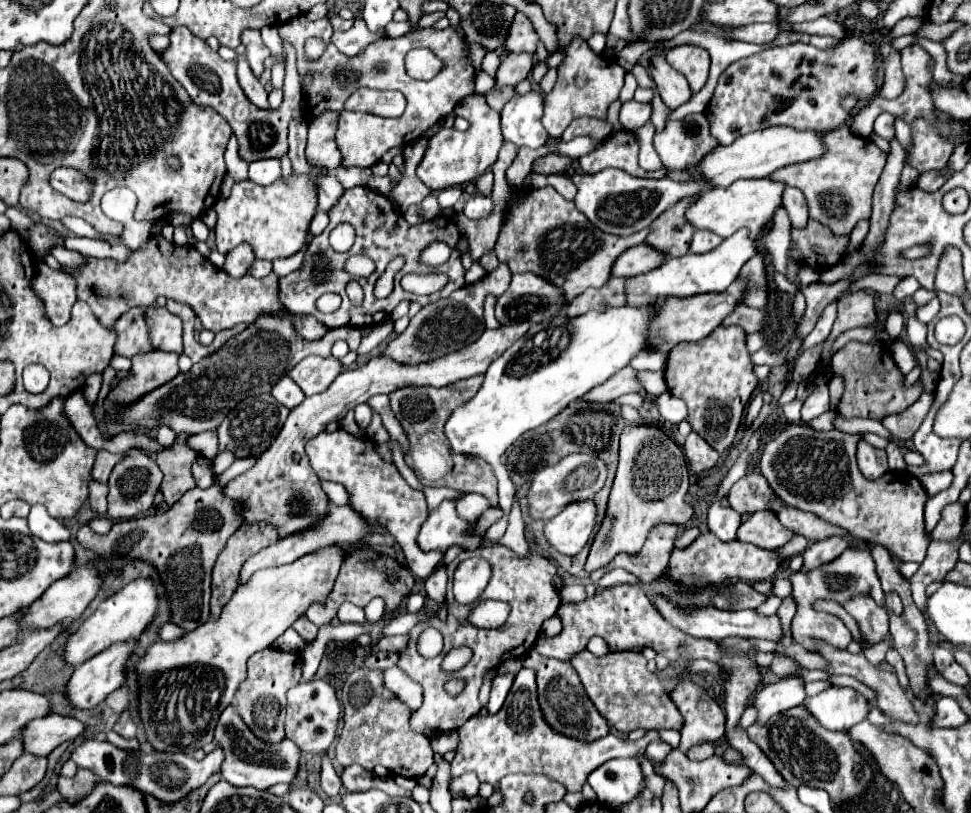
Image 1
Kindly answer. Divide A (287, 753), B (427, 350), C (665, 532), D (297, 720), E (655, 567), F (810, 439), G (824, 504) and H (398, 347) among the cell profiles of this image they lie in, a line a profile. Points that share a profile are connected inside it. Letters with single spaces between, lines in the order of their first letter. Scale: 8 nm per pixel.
A
B H
C E
D
F G

